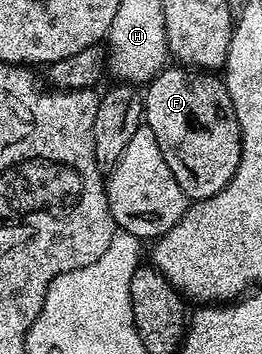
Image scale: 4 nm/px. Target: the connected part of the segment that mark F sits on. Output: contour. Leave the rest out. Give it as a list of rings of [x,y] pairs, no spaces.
[[[166,66],[148,81],[142,99],[143,123],[154,130],[158,150],[189,201],[205,200],[222,191],[234,178],[242,154],[240,123],[223,79],[208,70]]]

